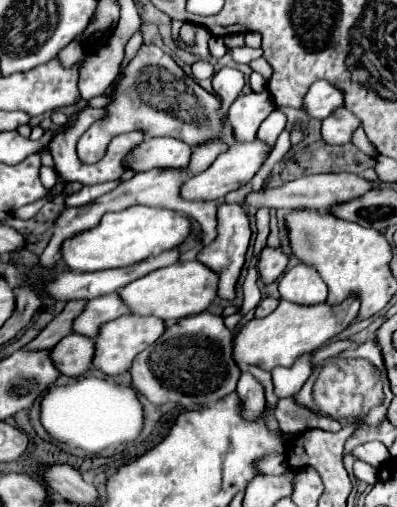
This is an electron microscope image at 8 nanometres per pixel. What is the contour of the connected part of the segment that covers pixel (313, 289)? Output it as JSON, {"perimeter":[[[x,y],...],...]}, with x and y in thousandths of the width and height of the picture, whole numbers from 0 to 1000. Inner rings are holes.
{"perimeter":[[[778,521],[728,529],[703,552],[708,588],[748,600],[804,600],[824,592],[824,564],[804,536]]]}

